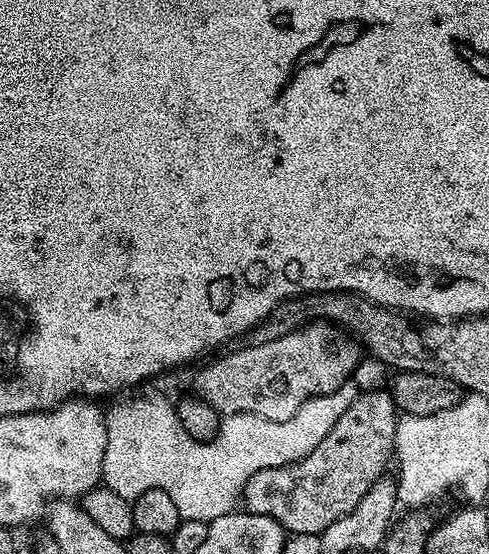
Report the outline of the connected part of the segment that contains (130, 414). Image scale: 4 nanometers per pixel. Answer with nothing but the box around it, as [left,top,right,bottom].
[101,386,355,502]

